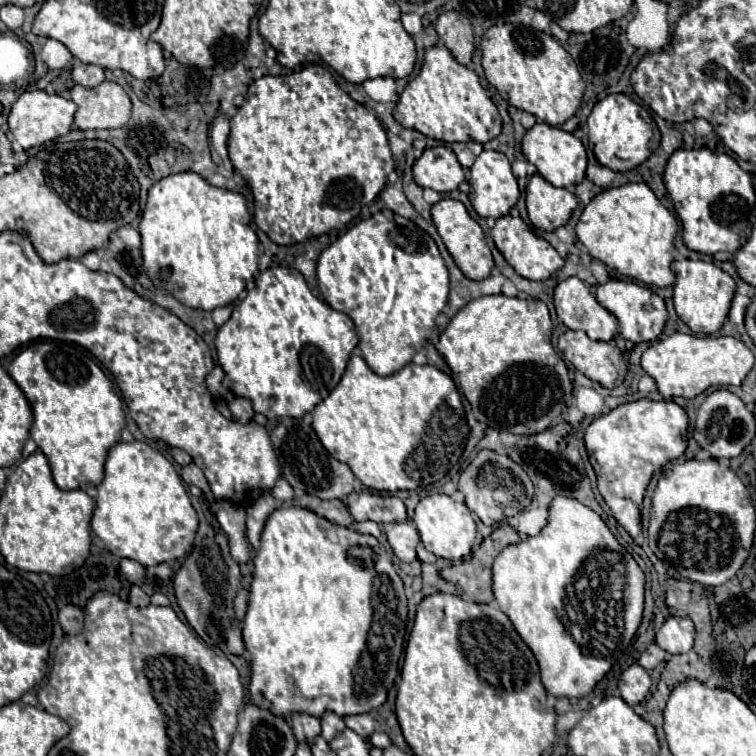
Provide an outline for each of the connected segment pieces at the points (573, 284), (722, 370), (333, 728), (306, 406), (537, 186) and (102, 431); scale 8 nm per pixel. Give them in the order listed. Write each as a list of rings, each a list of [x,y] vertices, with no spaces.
[[[577,277],[559,281],[553,293],[553,305],[559,321],[573,331],[585,331],[597,341],[613,341],[617,335],[615,315],[603,309],[589,287]]]
[[[673,333],[661,339],[657,345],[649,347],[641,357],[641,367],[655,379],[659,393],[665,399],[685,397],[693,399],[709,387],[729,387],[741,385],[751,367],[755,365],[755,355],[735,337],[697,337]]]
[[[325,713],[321,719],[321,737],[329,743],[345,729],[345,723],[341,717],[335,717],[335,713]]]
[[[289,267],[265,269],[255,279],[255,287],[233,309],[231,319],[219,327],[215,339],[217,359],[225,371],[223,387],[233,391],[237,397],[249,399],[253,411],[265,415],[267,419],[299,419],[305,413],[311,413],[315,405],[319,405],[339,383],[355,345],[357,335],[353,321],[345,313],[333,311],[327,303],[319,301],[307,287],[303,275]]]
[[[539,173],[529,179],[525,195],[529,219],[537,229],[543,231],[555,231],[557,227],[567,225],[573,209],[579,203],[571,191],[551,185]]]
[[[35,341],[27,345],[9,365],[9,375],[25,393],[31,411],[31,439],[45,453],[53,479],[59,489],[85,489],[103,481],[103,463],[111,445],[119,441],[119,433],[125,427],[125,413],[119,395],[113,391],[113,383],[97,365],[97,359],[83,347],[65,341]]]

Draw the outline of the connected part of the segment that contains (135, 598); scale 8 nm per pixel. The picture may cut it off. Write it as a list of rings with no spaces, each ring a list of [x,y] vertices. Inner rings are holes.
[[[131,587],[129,589],[129,603],[135,605],[135,607],[145,607],[149,603],[149,597],[139,589],[139,587]]]

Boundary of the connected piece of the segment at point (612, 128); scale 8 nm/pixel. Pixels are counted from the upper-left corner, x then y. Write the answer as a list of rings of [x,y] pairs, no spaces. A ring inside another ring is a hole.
[[[607,95],[587,119],[587,137],[601,165],[613,171],[631,171],[659,147],[659,129],[645,107],[625,95]]]

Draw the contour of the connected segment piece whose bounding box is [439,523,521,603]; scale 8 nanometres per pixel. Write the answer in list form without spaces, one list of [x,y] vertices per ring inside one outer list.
[[[511,525],[497,527],[487,539],[483,539],[481,547],[473,553],[469,561],[463,561],[459,565],[451,565],[443,569],[439,575],[445,581],[457,583],[463,593],[475,601],[475,603],[491,603],[493,601],[493,589],[491,589],[491,565],[493,559],[505,549],[507,545],[519,543],[521,537],[517,529]]]

